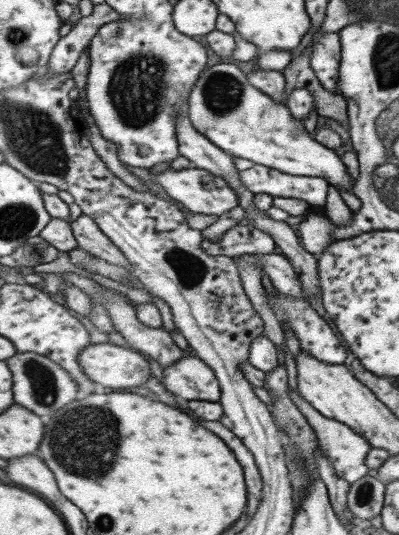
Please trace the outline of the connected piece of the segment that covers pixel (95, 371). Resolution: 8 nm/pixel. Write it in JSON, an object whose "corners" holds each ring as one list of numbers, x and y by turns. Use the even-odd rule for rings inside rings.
{"corners":[[107,342,85,346,77,363,87,378,107,388,137,388,151,377,149,362,141,354]]}

